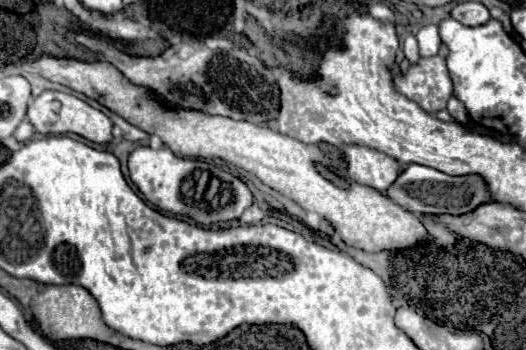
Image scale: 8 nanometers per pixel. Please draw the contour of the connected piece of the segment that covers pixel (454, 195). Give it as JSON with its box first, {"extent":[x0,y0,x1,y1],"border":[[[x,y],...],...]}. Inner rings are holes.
{"extent":[381,164,493,216],"border":[[[403,164],[397,180],[381,192],[401,208],[413,214],[423,216],[439,216],[439,214],[451,214],[451,216],[463,216],[465,212],[473,212],[473,208],[479,208],[481,204],[493,202],[493,196],[483,180],[483,176],[469,174],[469,176],[449,176],[445,172],[437,172],[435,168],[423,166],[423,164]]]}

